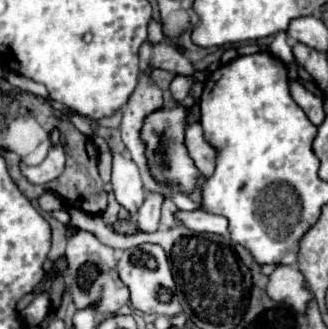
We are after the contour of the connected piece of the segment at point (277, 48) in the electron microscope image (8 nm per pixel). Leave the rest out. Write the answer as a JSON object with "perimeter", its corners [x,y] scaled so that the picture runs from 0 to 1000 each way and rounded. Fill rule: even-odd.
{"perimeter":[[[845,100],[832,131],[826,131],[826,161],[857,179],[863,191],[893,185],[893,155],[887,155],[887,125],[875,119],[875,100]]]}

